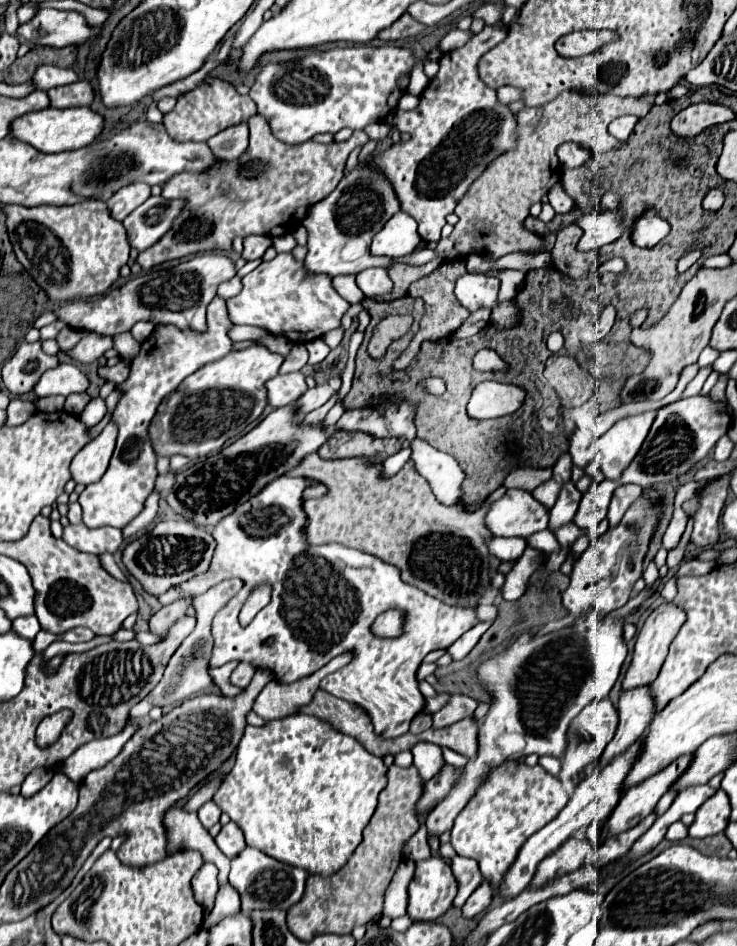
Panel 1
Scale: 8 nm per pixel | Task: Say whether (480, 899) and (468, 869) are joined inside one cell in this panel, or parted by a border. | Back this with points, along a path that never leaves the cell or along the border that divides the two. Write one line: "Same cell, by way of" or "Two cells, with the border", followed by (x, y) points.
Two cells, with the border (461, 908), (464, 906), (464, 903), (468, 900), (468, 897), (470, 897), (470, 895), (480, 886), (480, 883), (482, 883), (484, 879)

